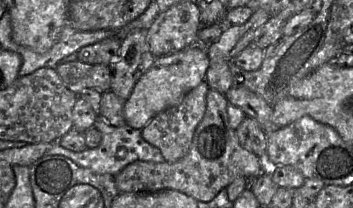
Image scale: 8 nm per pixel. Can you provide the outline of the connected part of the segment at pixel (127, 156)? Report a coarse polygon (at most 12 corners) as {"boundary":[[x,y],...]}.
{"boundary":[[97,117],[98,147],[75,152],[56,142],[62,155],[97,174],[117,175],[137,160],[165,161],[141,129]]}

